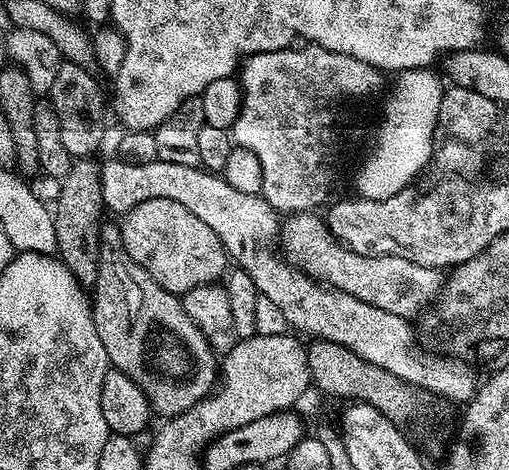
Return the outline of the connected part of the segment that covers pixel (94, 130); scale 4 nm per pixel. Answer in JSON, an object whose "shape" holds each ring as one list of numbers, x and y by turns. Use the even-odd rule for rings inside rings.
{"shape":[[63,60,48,94,48,103,56,111,56,119,60,119,60,139,64,142,64,151,68,151,72,159,93,158,93,153,101,147,106,137,108,105,102,102,102,89,90,71,85,65]]}

